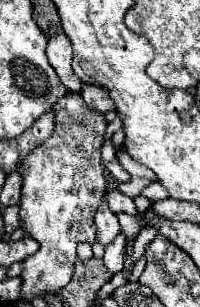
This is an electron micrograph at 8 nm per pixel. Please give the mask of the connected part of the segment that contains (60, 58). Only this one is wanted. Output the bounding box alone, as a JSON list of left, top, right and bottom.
[47,28,81,92]

